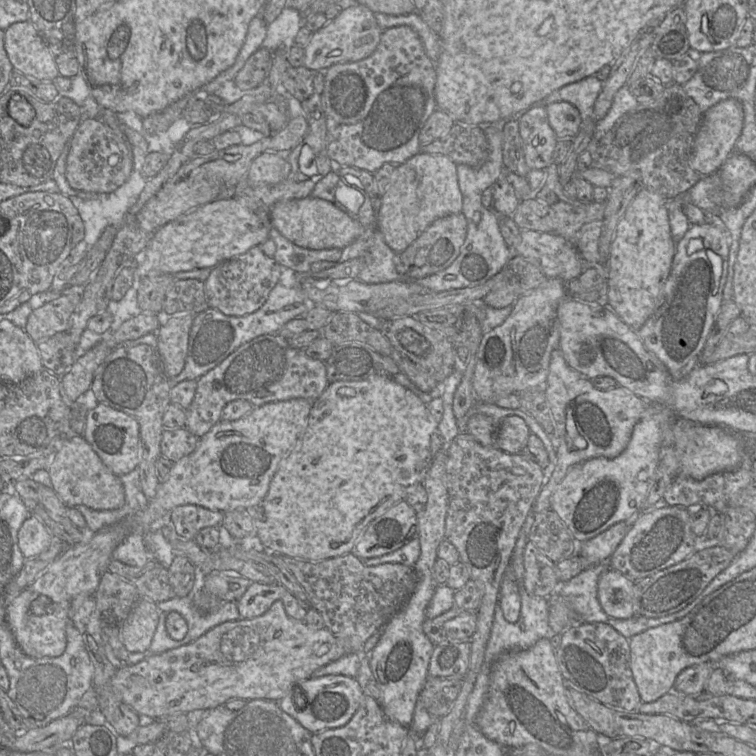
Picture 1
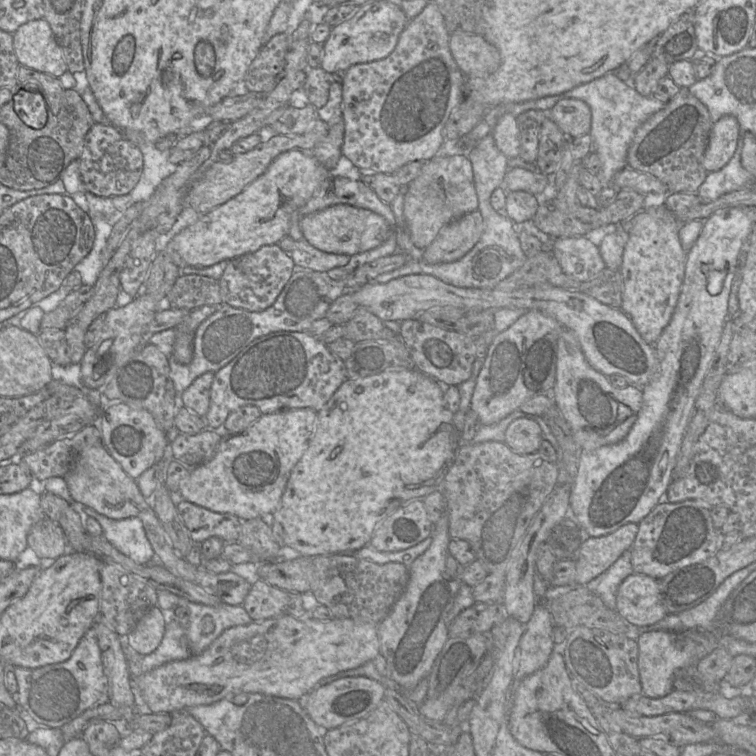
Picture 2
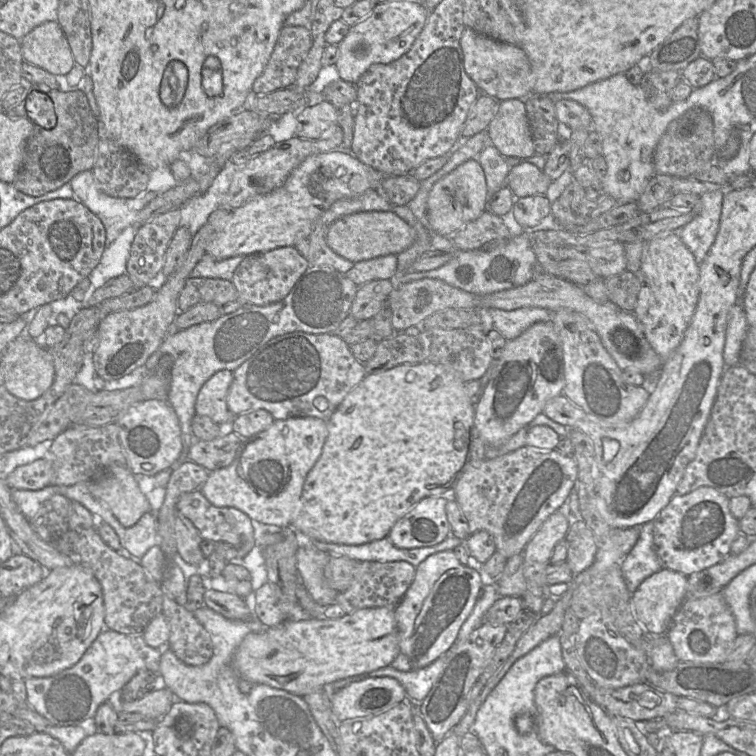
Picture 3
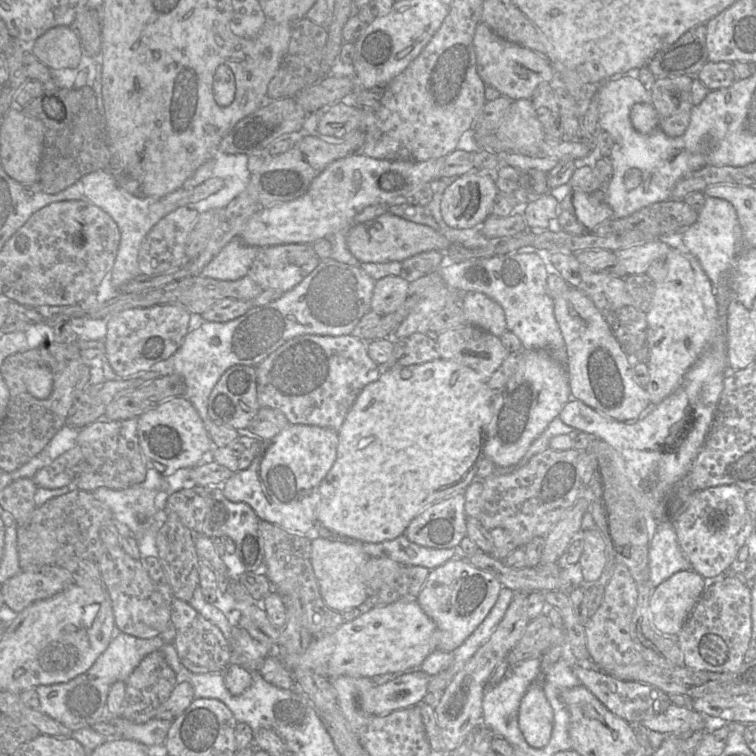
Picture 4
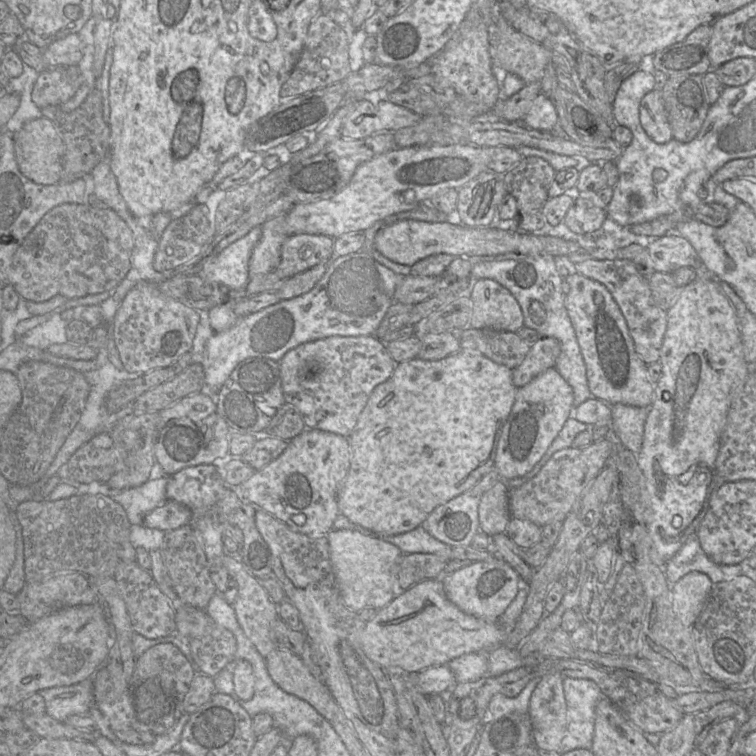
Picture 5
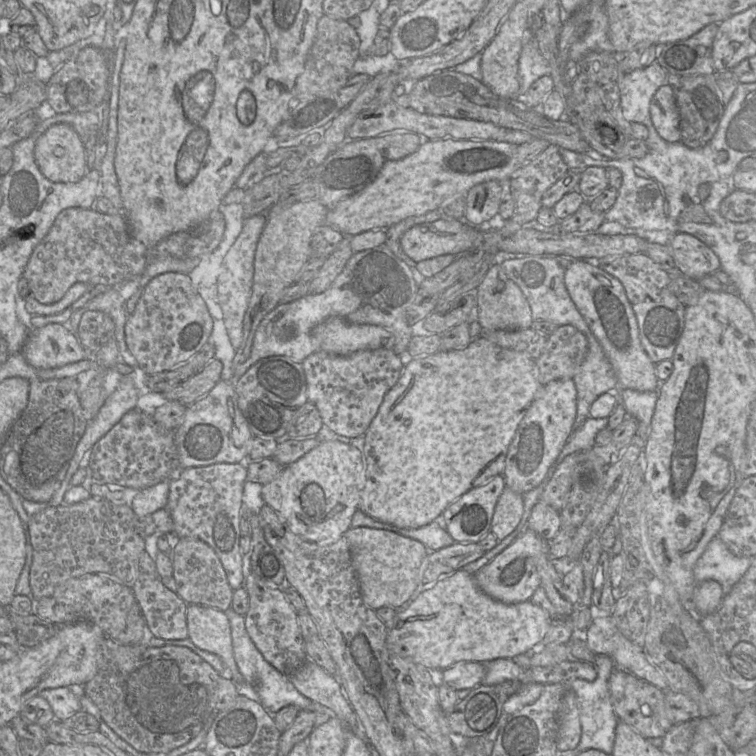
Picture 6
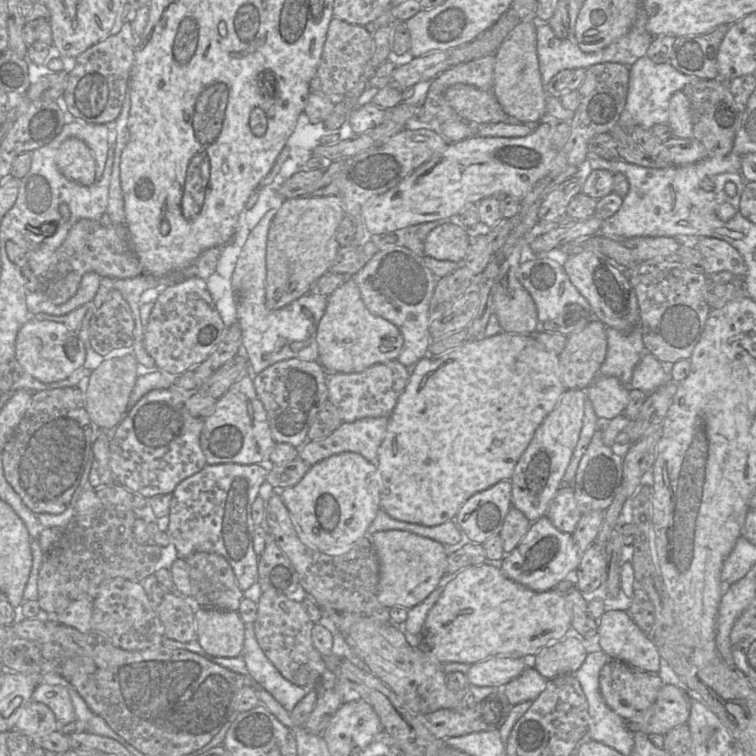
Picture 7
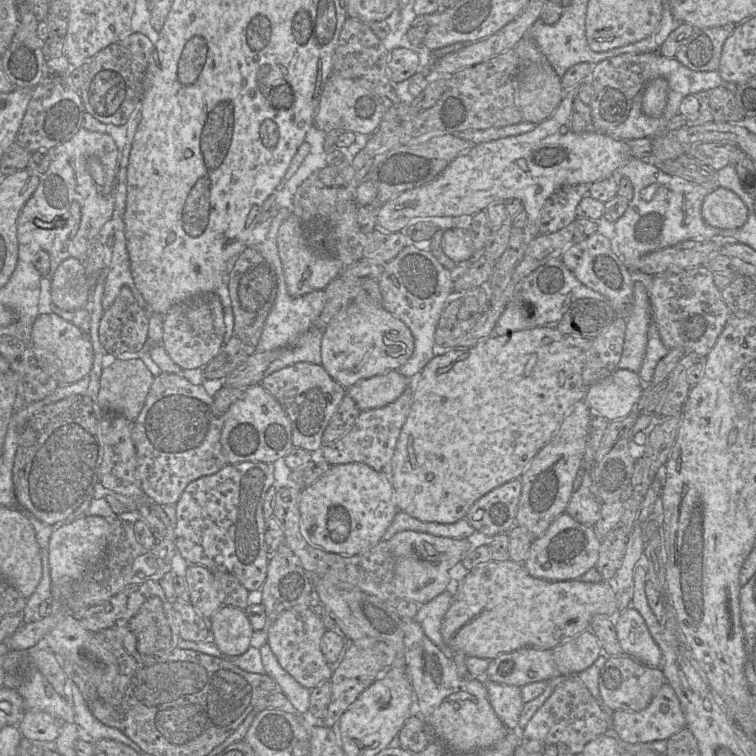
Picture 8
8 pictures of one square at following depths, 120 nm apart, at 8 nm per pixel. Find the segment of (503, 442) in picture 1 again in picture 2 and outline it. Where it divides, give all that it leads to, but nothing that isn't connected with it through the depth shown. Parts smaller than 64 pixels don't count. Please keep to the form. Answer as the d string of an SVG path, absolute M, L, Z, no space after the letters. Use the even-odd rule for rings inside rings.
M526 417L512 421L506 429L504 443L518 454L537 452L543 440L539 424Z

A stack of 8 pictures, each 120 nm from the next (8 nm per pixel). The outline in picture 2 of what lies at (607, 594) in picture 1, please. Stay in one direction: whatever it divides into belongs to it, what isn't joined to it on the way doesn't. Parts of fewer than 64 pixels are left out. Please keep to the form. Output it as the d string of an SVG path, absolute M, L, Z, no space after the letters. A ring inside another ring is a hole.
M633 573L622 581L615 610L638 627L652 625L667 615L660 599L658 581L640 573Z

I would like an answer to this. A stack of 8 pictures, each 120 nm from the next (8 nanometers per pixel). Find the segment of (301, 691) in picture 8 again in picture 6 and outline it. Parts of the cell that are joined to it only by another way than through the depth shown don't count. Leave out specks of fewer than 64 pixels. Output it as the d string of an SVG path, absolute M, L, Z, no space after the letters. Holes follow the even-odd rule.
M232 607L225 610L224 613L229 620L231 627L232 645L236 664L243 675L245 682L257 690L258 698L256 701L260 702L271 714L291 705L297 707L299 710L309 710L316 712L316 714L330 713L328 708L309 700L299 693L289 680L288 676L277 671L265 660L246 630L244 616L237 614Z

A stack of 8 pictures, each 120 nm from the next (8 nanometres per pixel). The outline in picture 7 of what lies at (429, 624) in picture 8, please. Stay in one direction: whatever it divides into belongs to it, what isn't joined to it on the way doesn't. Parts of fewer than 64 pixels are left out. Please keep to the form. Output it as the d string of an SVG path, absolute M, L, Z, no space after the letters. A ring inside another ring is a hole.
M447 574L443 575L437 587L421 603L408 610L408 617L405 621L405 632L408 633L409 643L413 647L419 647L422 643L422 628L425 619L446 586Z

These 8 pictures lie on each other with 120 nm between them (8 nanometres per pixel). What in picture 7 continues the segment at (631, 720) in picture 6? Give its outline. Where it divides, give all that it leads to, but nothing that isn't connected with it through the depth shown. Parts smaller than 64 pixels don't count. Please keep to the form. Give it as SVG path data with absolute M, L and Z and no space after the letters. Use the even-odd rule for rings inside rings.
M611 659L601 669L600 693L606 704L625 721L643 713L656 700L663 682L657 674Z

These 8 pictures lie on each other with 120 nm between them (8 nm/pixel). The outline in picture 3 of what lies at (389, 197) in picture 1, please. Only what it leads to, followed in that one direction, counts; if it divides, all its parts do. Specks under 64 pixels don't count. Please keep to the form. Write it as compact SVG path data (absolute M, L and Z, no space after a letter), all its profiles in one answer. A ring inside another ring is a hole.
M468 160L438 180L427 201L429 228L438 235L452 235L467 223L477 219L488 208L488 193L484 171L476 160Z

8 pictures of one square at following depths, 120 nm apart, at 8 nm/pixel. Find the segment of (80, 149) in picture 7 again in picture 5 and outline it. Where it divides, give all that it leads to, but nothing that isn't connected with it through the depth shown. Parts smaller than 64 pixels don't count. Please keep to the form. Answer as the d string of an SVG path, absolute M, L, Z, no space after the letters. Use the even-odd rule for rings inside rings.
M44 116L26 122L14 133L14 149L21 173L41 185L53 185L60 181L64 143L54 123Z

